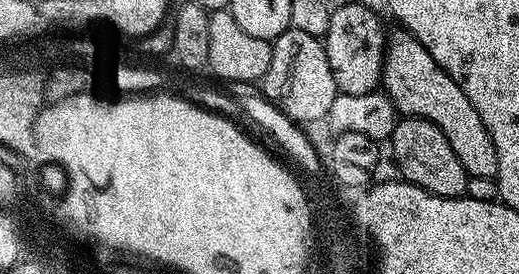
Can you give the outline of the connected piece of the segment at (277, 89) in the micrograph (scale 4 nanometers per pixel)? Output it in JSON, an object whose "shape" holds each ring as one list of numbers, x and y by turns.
{"shape":[[291,26,276,37,272,47,272,62,260,81,263,96,297,122,325,121,332,102,340,94,336,78,332,78,332,66,328,66,325,43,319,37]]}

